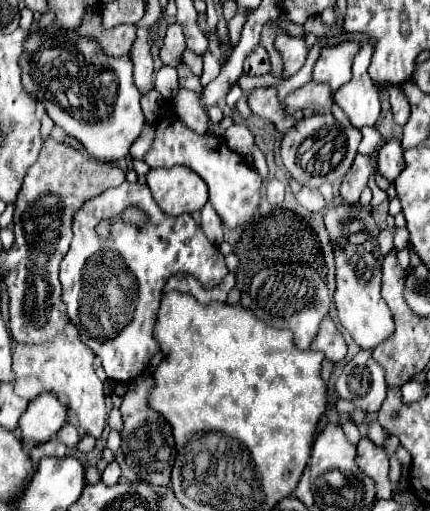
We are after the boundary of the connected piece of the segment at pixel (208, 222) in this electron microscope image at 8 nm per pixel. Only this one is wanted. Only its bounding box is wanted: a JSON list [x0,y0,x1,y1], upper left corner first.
[201,203,223,245]

